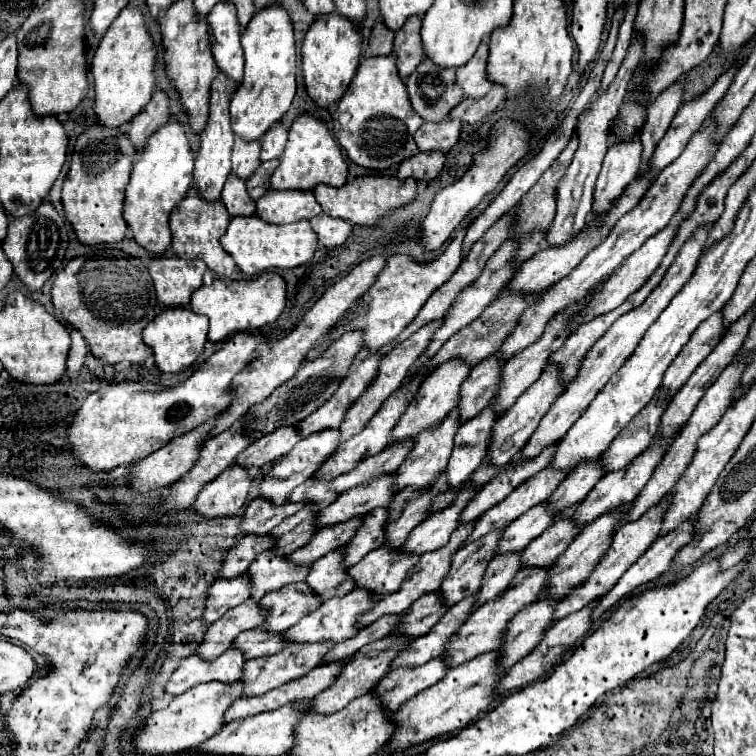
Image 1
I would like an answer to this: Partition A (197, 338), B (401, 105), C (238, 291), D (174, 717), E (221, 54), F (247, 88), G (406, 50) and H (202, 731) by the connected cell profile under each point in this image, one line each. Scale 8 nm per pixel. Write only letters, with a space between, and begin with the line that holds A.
A
B
C
D H
E
F
G

